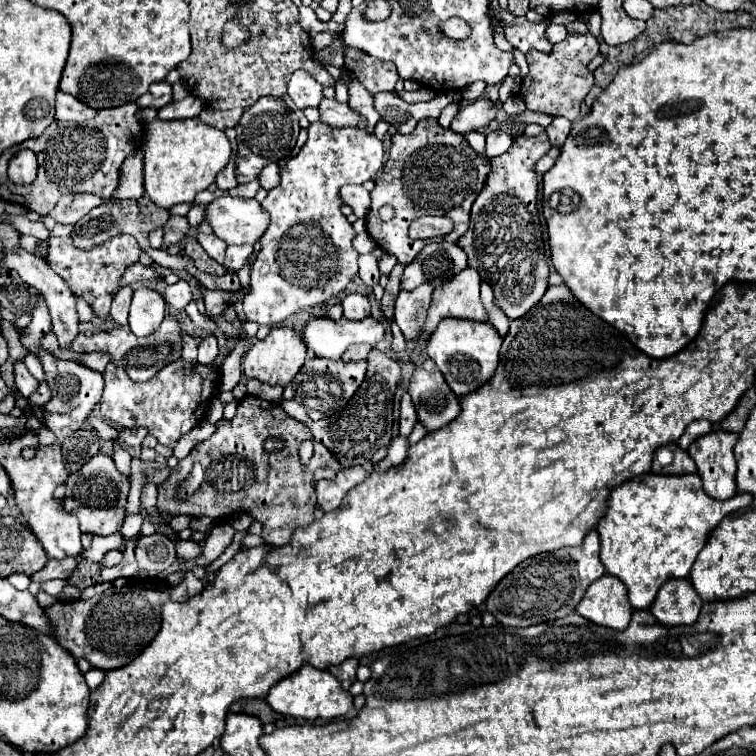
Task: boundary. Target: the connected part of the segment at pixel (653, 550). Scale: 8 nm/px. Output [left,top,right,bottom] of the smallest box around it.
[597,473,751,609]

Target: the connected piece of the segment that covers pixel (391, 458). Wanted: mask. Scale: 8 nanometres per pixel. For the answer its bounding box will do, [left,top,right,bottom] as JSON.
[373,435,409,471]

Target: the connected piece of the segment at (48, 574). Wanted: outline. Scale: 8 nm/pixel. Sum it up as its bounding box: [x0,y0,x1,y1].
[31,557,77,583]

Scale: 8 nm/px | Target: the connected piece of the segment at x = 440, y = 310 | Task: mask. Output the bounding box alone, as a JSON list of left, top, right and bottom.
[415,267,487,343]

